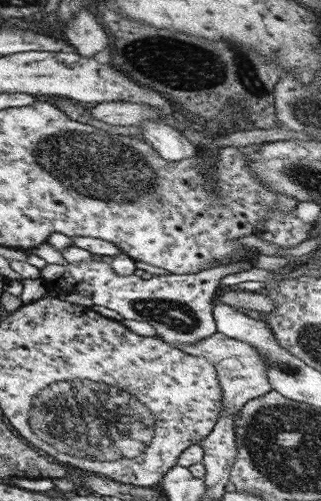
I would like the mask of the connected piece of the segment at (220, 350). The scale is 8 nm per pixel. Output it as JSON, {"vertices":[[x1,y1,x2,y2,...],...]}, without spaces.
{"vertices":[[216,332,210,337,192,344,178,344,177,348,190,355,206,358,210,364,214,365,223,391,222,408,232,417,236,417,240,413,247,401,260,397,271,390,267,377,266,359,264,359,264,355,258,353,260,349,254,349,250,343,244,343,244,341,238,341]]}

